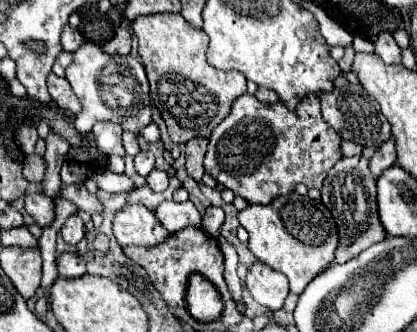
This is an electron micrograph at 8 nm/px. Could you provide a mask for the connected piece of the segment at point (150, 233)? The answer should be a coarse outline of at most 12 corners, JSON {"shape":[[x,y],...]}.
{"shape":[[127,203],[113,219],[121,247],[169,237],[153,211]]}

